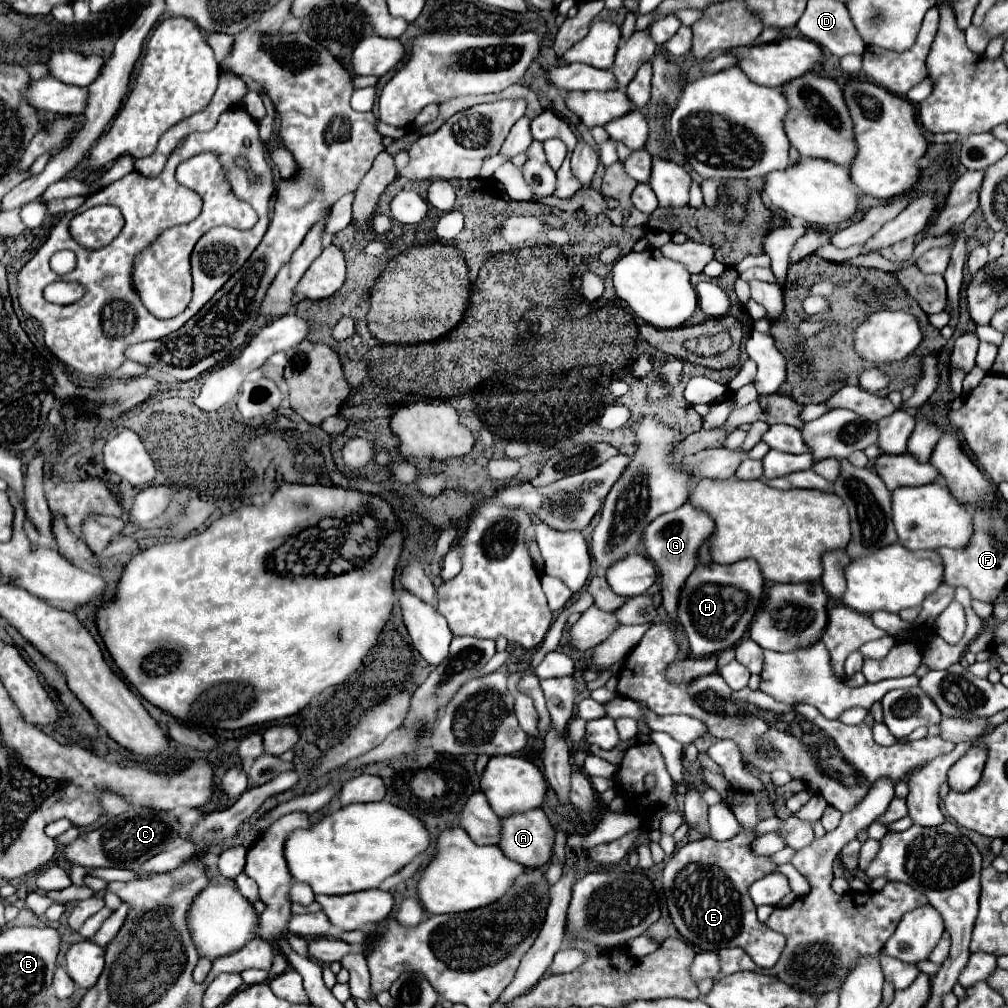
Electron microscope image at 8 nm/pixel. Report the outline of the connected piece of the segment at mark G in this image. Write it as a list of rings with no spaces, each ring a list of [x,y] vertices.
[[[687,501],[685,505],[681,505],[675,511],[663,513],[659,515],[655,521],[651,521],[645,531],[643,531],[643,547],[645,553],[649,555],[649,559],[655,563],[659,575],[661,575],[661,595],[663,595],[663,607],[669,613],[671,621],[677,621],[675,617],[675,605],[677,605],[677,595],[679,595],[679,585],[683,585],[683,581],[691,575],[691,571],[695,569],[697,563],[697,553],[699,553],[699,545],[707,539],[707,535],[713,533],[713,521],[691,507],[691,503]]]

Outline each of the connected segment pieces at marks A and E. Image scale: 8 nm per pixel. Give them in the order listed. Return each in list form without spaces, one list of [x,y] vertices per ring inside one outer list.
[[[541,809],[501,819],[499,849],[525,867],[543,867],[551,859],[555,829]]]
[[[769,789],[741,791],[737,803],[731,807],[735,819],[741,825],[741,833],[727,841],[701,839],[679,847],[663,869],[663,889],[667,895],[667,907],[677,931],[703,951],[721,951],[727,947],[741,947],[759,967],[773,967],[783,951],[785,937],[767,929],[757,919],[755,903],[749,897],[749,887],[759,877],[765,877],[777,869],[771,857],[753,853],[751,843],[757,839],[755,825],[763,821],[759,807]]]

